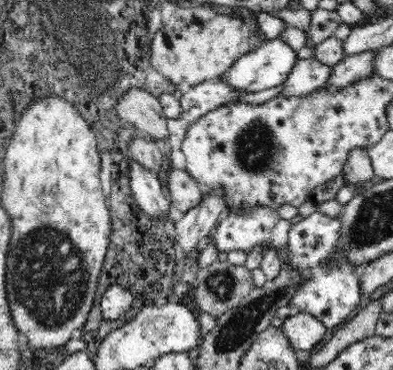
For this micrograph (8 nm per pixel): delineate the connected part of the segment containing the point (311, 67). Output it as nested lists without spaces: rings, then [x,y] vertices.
[[[315,58],[297,60],[295,68],[291,70],[289,78],[283,84],[281,96],[307,96],[319,88],[325,88],[331,74],[333,68],[317,62]]]

